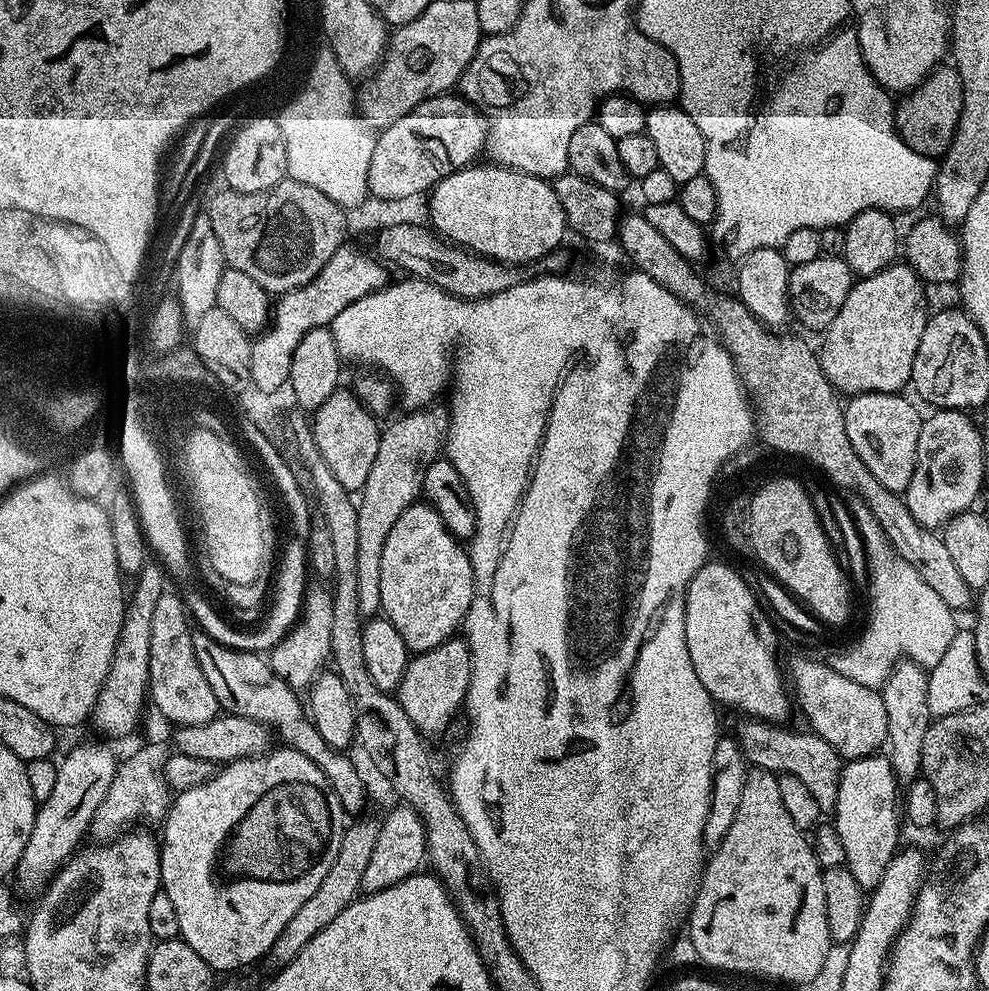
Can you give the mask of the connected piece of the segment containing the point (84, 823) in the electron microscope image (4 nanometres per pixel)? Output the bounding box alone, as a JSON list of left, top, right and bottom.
[14,744,118,893]

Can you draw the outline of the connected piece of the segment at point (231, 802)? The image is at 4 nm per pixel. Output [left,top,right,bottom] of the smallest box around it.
[160,746,346,974]

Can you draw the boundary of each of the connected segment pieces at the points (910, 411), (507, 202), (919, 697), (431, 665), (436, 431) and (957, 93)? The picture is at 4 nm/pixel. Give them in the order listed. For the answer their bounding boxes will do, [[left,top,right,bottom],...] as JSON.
[[844,392,922,494],[427,162,568,263],[880,659,933,786],[394,638,472,736],[356,406,449,618],[896,66,964,158]]

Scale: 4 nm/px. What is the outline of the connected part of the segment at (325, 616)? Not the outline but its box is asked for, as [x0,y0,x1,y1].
[267,582,333,689]

